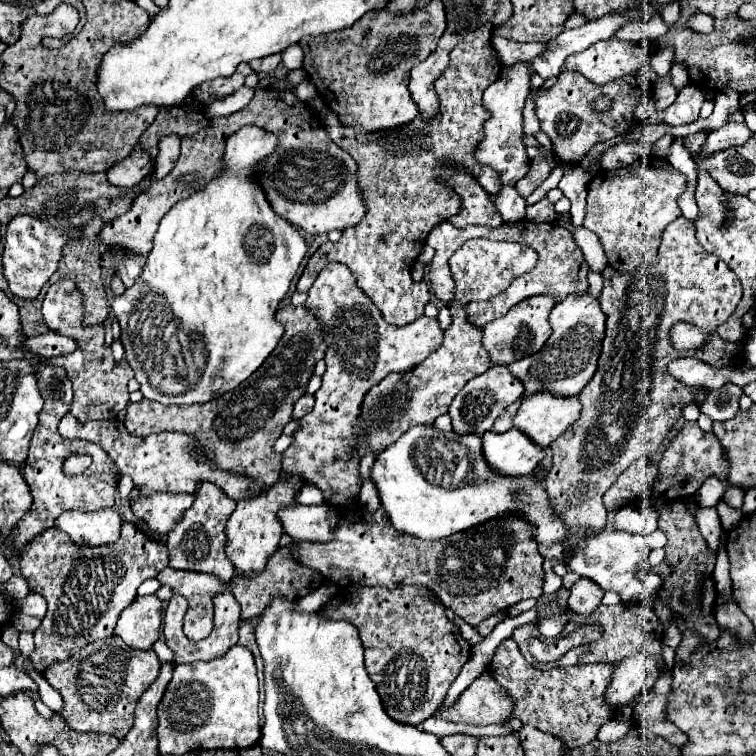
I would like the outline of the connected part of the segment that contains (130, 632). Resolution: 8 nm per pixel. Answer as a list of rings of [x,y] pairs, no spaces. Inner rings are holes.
[[[156,595],[134,599],[122,613],[116,625],[116,635],[132,649],[150,649],[160,637],[162,601]]]

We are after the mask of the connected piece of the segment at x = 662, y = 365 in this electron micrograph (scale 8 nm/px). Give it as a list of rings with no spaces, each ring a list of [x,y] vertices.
[[[678,217],[672,221],[662,235],[662,243],[658,247],[656,263],[652,263],[646,269],[660,269],[660,273],[622,273],[612,269],[610,265],[602,271],[604,277],[604,289],[600,295],[600,307],[606,315],[606,337],[602,341],[602,355],[598,361],[598,371],[584,387],[584,391],[578,395],[582,403],[580,417],[550,445],[554,451],[554,463],[552,469],[544,481],[544,487],[548,491],[548,499],[552,503],[552,511],[556,515],[564,515],[564,523],[568,523],[568,531],[602,531],[606,527],[606,507],[602,503],[604,491],[618,479],[618,475],[636,459],[640,457],[652,457],[658,449],[660,441],[666,437],[670,425],[674,425],[676,417],[682,413],[682,407],[686,403],[692,403],[692,389],[700,387],[688,387],[680,381],[676,381],[668,371],[666,365],[672,359],[688,357],[686,351],[676,351],[672,347],[670,331],[676,323],[692,323],[694,327],[700,327],[702,331],[710,333],[710,339],[700,351],[696,351],[696,357],[714,365],[730,365],[730,367],[742,367],[744,357],[744,345],[742,343],[726,343],[716,335],[716,327],[722,325],[736,305],[740,303],[740,279],[736,273],[716,255],[704,251],[696,239],[694,239],[694,221],[686,217]]]

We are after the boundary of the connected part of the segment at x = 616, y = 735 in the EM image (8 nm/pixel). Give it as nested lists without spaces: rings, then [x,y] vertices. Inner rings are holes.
[[[610,719],[608,723],[602,725],[602,729],[598,731],[598,739],[604,741],[604,743],[610,743],[610,741],[616,741],[616,739],[622,739],[630,729],[630,723],[620,723],[620,721],[614,721]]]

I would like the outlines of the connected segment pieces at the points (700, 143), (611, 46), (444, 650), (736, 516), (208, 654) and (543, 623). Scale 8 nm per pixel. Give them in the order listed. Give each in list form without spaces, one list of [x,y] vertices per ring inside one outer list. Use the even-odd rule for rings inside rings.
[[[700,131],[696,135],[684,137],[684,147],[690,151],[690,155],[700,155],[700,151],[704,147],[704,135],[706,135],[706,131]]]
[[[608,39],[594,43],[582,53],[574,53],[566,59],[564,67],[582,73],[592,83],[608,83],[616,77],[636,73],[648,59],[646,49],[640,43]]]
[[[358,587],[352,591],[352,597],[340,595],[338,603],[326,603],[318,615],[332,621],[348,621],[358,627],[366,651],[366,671],[376,685],[384,711],[398,723],[418,725],[434,715],[470,657],[470,643],[460,635],[460,629],[446,619],[442,607],[424,597],[424,587],[406,587],[406,591]]]
[[[720,499],[720,501],[716,503],[716,511],[718,511],[720,521],[722,521],[722,527],[724,527],[726,531],[728,531],[728,529],[732,529],[732,527],[742,519],[742,511],[740,511],[740,509],[730,507],[724,499]]]
[[[218,593],[216,599],[214,599],[214,607],[216,607],[216,613],[214,613],[214,629],[212,629],[212,635],[206,637],[204,641],[192,641],[184,635],[182,631],[182,625],[184,625],[184,615],[188,611],[188,603],[186,599],[170,599],[168,601],[168,607],[164,611],[164,639],[166,639],[166,645],[172,649],[174,653],[174,663],[194,663],[194,661],[212,661],[216,657],[222,657],[226,655],[226,651],[236,645],[238,641],[238,623],[240,623],[240,605],[236,603],[236,599],[230,595],[230,593]]]
[[[550,615],[550,617],[540,619],[538,625],[540,625],[540,633],[542,633],[544,637],[554,639],[554,637],[562,631],[564,623],[566,623],[566,617],[564,617],[564,615]]]

